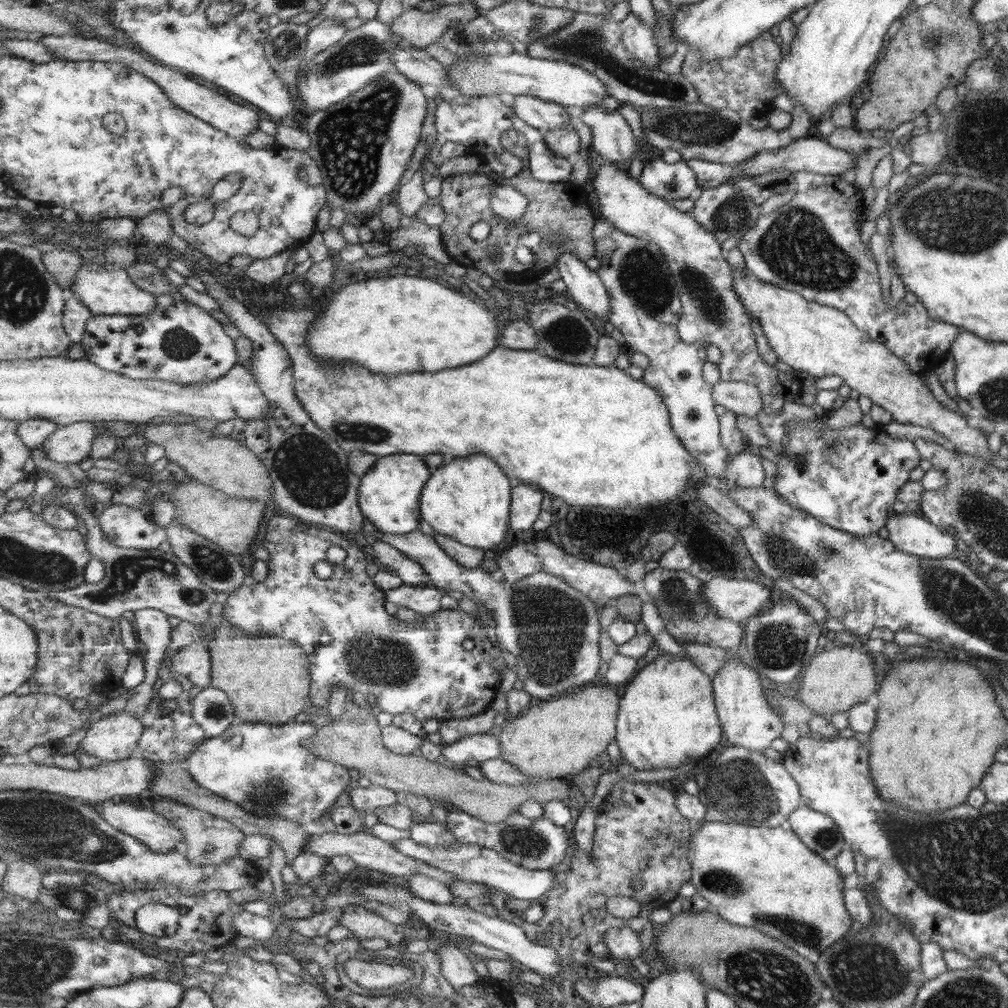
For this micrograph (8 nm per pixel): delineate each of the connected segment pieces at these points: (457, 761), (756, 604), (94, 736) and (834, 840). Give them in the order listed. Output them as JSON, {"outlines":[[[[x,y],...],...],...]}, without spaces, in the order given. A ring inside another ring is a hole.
{"outlines":[[[[489,733],[474,734],[462,738],[459,742],[442,746],[443,759],[445,763],[458,767],[467,760],[487,762],[503,756],[503,743],[497,735]]],[[[713,577],[703,582],[703,599],[715,615],[743,624],[772,601],[775,590],[767,582]]],[[[122,711],[94,720],[79,747],[102,761],[130,759],[139,752],[143,731],[142,720]]],[[[800,805],[793,812],[789,812],[787,821],[788,828],[791,828],[799,840],[830,864],[841,849],[845,848],[839,829],[823,813]]]]}

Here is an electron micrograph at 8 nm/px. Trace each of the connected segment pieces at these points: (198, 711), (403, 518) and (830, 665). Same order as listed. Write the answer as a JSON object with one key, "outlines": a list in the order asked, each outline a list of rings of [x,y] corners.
{"outlines":[[[[203,688],[192,699],[192,704],[195,720],[209,737],[221,736],[239,720],[228,694],[220,688]]],[[[399,453],[380,457],[375,466],[361,477],[360,504],[370,527],[395,535],[419,530],[422,493],[432,474],[429,468],[420,455]]],[[[841,644],[830,650],[819,650],[811,657],[809,664],[802,668],[800,684],[803,690],[795,694],[805,707],[813,711],[813,716],[825,717],[828,721],[835,713],[845,713],[848,707],[855,703],[865,703],[875,692],[875,670],[873,661],[868,653],[852,646]]]]}

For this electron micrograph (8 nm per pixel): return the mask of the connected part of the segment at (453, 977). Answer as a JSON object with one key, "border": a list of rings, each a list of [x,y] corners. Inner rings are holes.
{"border":[[[445,943],[439,953],[442,956],[443,975],[455,989],[477,985],[477,983],[483,981],[473,970],[471,960],[461,952],[461,947],[456,944]]]}

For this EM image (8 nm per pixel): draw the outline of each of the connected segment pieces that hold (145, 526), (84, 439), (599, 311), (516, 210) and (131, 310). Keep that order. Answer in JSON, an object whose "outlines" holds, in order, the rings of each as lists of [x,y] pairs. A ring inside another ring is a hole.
{"outlines":[[[[109,503],[97,514],[102,532],[109,542],[122,548],[156,550],[169,540],[168,532],[142,510]]],[[[89,421],[60,426],[45,440],[42,449],[53,461],[79,463],[90,457],[95,438],[103,432],[106,432],[104,428]]],[[[563,251],[557,259],[560,278],[564,281],[574,302],[599,318],[610,320],[611,298],[596,270],[591,270],[585,261],[573,253]]],[[[515,182],[505,185],[491,186],[491,207],[499,216],[516,225],[526,216],[529,206],[528,196],[516,187]]],[[[89,262],[81,270],[76,270],[75,282],[70,290],[73,290],[73,293],[77,294],[78,298],[93,311],[93,315],[149,314],[159,306],[155,295],[139,288],[126,269],[120,267],[107,270],[103,265]]]]}

